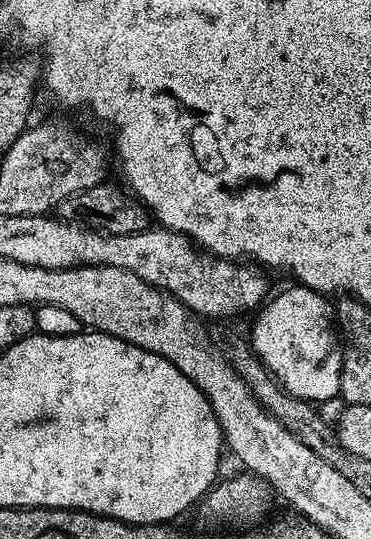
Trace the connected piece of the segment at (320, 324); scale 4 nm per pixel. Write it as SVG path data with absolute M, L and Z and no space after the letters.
M293 284L291 288L273 296L255 314L250 336L252 350L290 395L313 403L339 398L344 350L334 324L333 306L323 293L304 285Z

